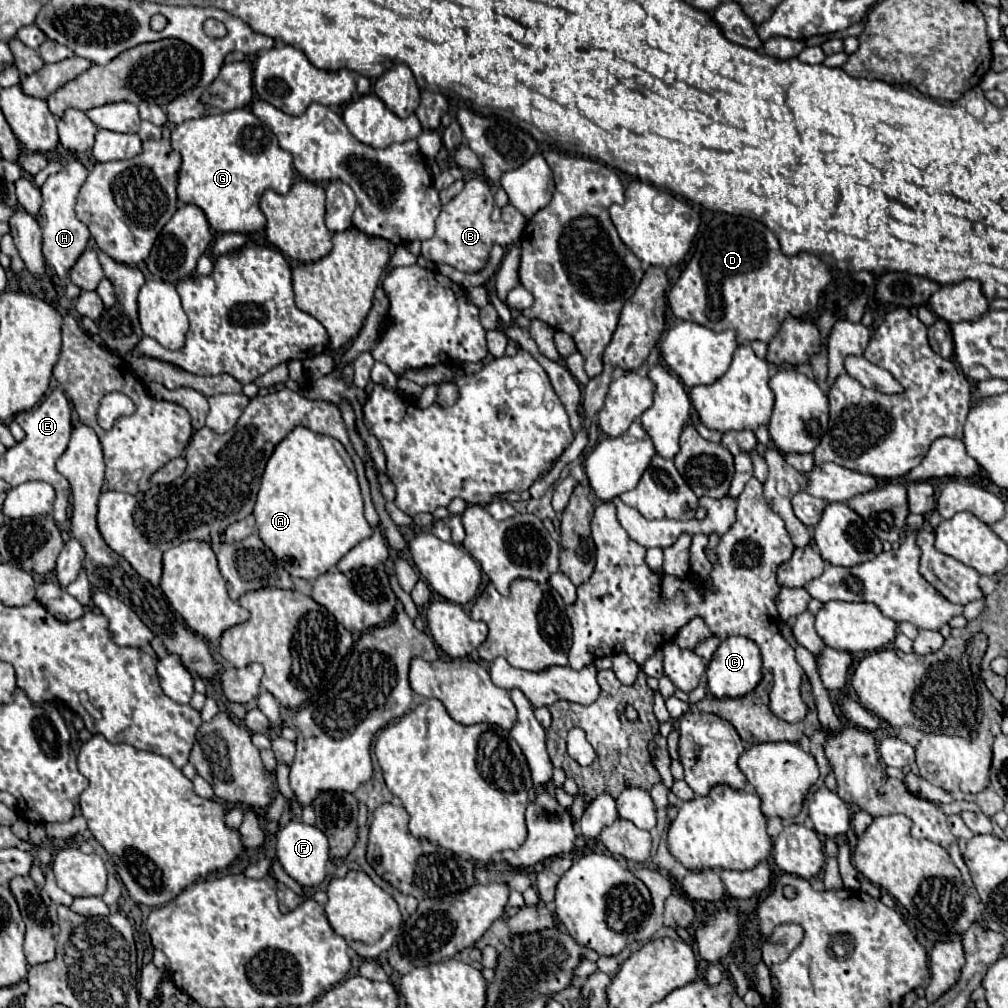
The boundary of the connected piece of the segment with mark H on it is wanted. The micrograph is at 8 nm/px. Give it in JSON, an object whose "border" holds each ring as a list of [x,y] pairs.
{"border":[[[70,161],[64,165],[64,169],[60,173],[50,175],[40,189],[42,197],[44,197],[44,205],[38,215],[38,223],[40,223],[42,235],[44,235],[42,251],[44,251],[46,269],[48,269],[46,273],[56,285],[66,285],[66,271],[74,265],[74,259],[78,259],[78,255],[82,255],[82,251],[88,247],[88,241],[90,241],[88,227],[84,223],[80,223],[74,213],[76,197],[78,197],[80,187],[84,185],[86,177],[88,177],[86,165],[82,165],[80,161]]]}

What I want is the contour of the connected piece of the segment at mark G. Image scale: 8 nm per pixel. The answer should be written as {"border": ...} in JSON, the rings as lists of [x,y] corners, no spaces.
{"border":[[[236,109],[230,113],[206,115],[200,119],[190,119],[172,131],[172,147],[182,155],[182,169],[178,179],[178,195],[184,203],[194,203],[202,207],[210,227],[218,233],[254,233],[264,229],[266,217],[260,209],[260,197],[266,189],[278,193],[288,193],[294,181],[292,155],[282,151],[276,135],[260,123],[250,109]]]}

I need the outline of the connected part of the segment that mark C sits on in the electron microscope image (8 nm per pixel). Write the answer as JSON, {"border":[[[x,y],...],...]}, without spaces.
{"border":[[[742,635],[726,637],[714,651],[706,669],[706,677],[708,677],[708,687],[712,695],[718,695],[720,699],[750,693],[762,679],[762,657],[760,657],[758,645],[752,639],[742,637]]]}

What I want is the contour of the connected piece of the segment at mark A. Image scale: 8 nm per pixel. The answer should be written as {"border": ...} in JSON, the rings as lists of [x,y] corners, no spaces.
{"border":[[[296,427],[282,443],[278,443],[272,457],[268,459],[258,499],[254,505],[254,517],[260,539],[270,547],[270,551],[284,565],[290,577],[300,579],[316,579],[324,575],[354,545],[372,535],[372,527],[364,517],[364,503],[350,455],[336,439],[318,435],[306,427]]]}

